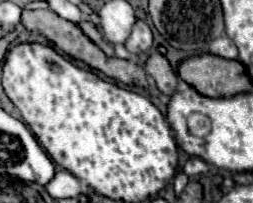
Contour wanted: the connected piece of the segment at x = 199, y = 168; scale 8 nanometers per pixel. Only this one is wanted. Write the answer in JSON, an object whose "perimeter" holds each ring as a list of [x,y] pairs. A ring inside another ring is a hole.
{"perimeter":[[[191,157],[182,168],[182,171],[184,174],[190,177],[199,174],[206,174],[209,171],[209,167],[200,158]]]}

